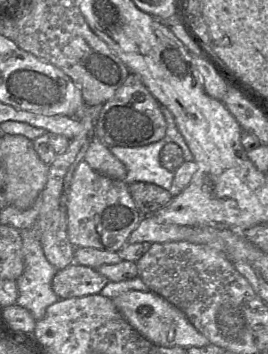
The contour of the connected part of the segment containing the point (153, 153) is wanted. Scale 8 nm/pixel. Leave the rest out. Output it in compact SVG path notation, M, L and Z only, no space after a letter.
M168 137L136 147L110 147L110 152L126 167L124 181L127 185L134 182L156 184L166 190L172 186L174 172L165 169L160 164L160 151L169 142Z

